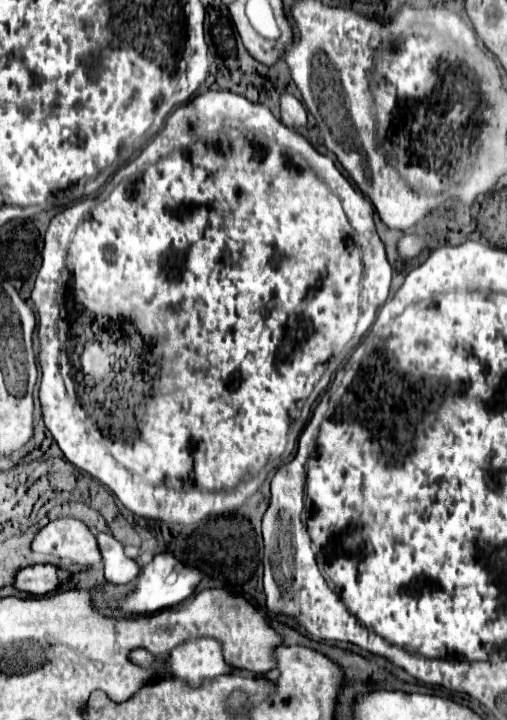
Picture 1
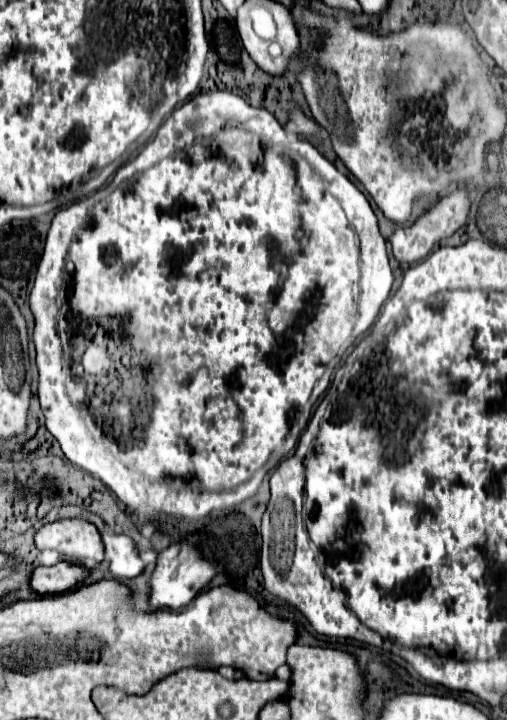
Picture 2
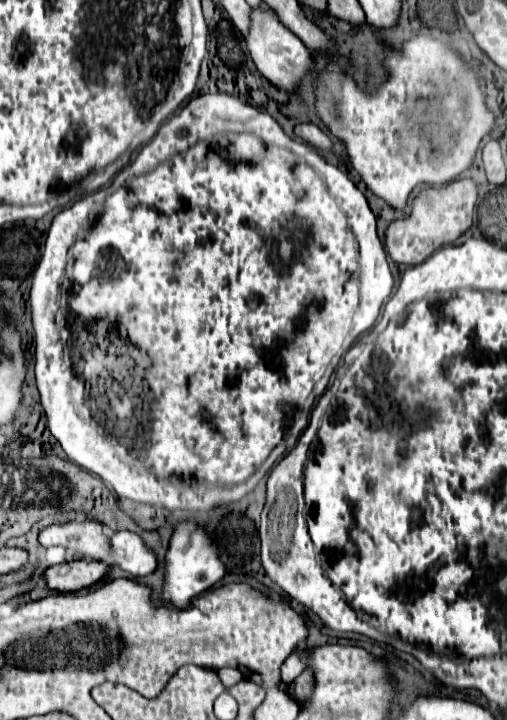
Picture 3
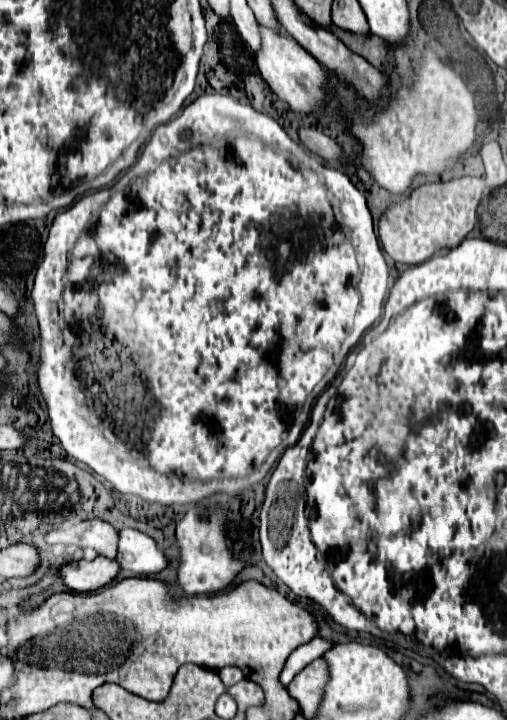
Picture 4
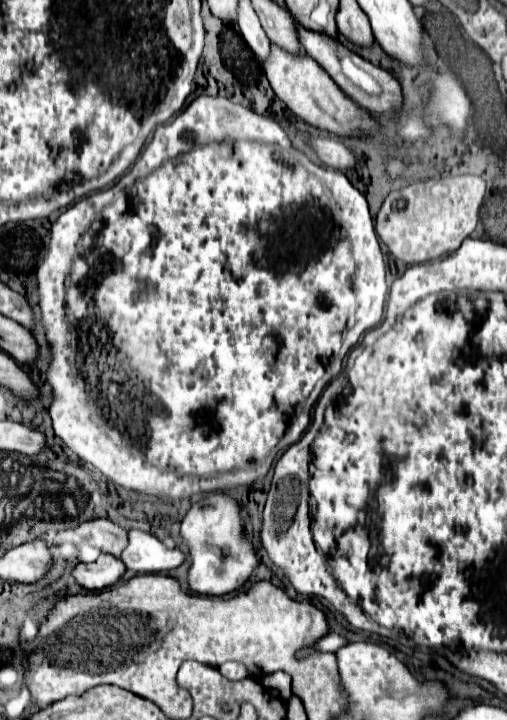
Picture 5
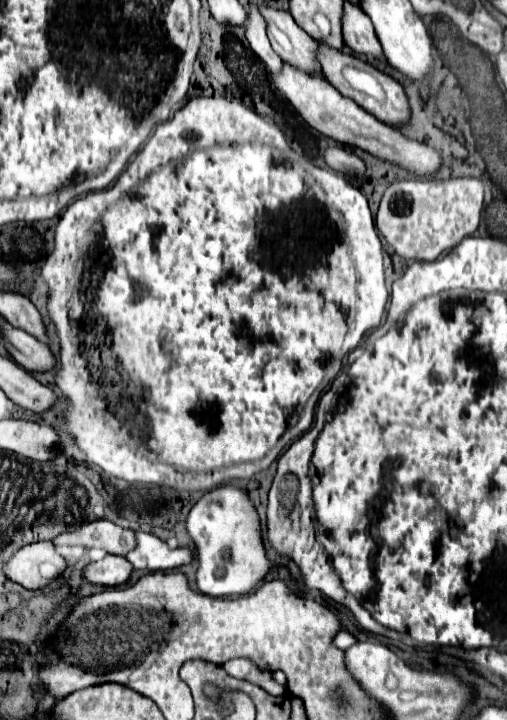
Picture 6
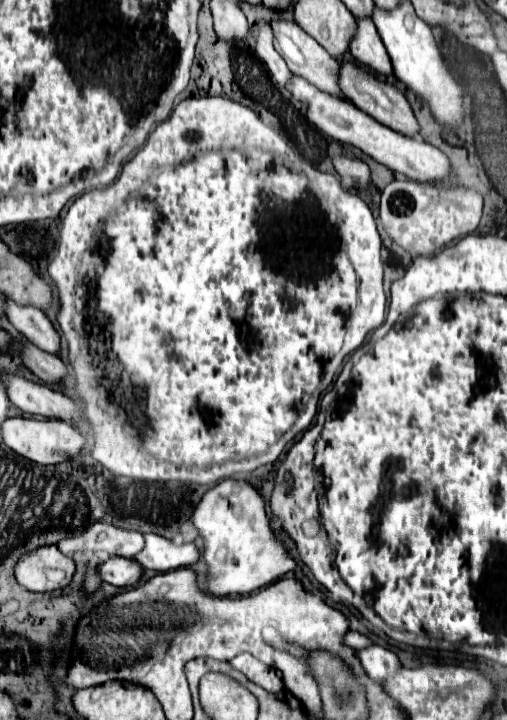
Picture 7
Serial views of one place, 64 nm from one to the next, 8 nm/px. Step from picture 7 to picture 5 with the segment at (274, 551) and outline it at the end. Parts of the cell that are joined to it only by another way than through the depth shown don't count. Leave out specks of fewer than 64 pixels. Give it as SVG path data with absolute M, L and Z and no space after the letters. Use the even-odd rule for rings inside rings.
M224 492L206 494L204 500L192 504L184 522L182 538L186 540L192 556L190 566L190 588L206 596L224 596L232 594L246 586L254 570L260 566L260 558L252 542L244 534L244 520L240 514L240 504L236 498Z

